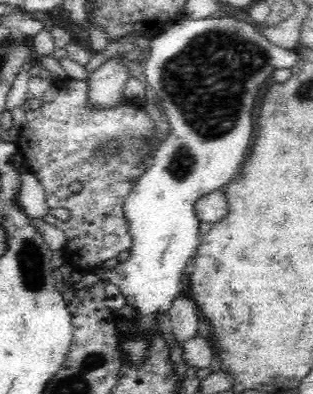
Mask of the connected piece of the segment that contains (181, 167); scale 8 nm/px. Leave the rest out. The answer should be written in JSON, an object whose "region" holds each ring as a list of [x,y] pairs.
{"region":[[[231,17],[223,18],[202,18],[199,20],[191,20],[181,18],[177,22],[170,25],[165,25],[154,36],[150,38],[149,59],[143,64],[144,74],[146,76],[146,82],[156,94],[156,102],[159,107],[162,107],[167,120],[169,121],[171,132],[167,136],[161,137],[161,142],[157,146],[154,155],[151,158],[150,164],[146,167],[145,172],[141,174],[141,177],[136,180],[133,189],[130,194],[125,198],[123,204],[123,211],[125,212],[125,219],[129,223],[129,234],[132,238],[132,246],[130,249],[131,256],[123,262],[119,263],[113,269],[104,269],[103,267],[93,270],[94,274],[100,276],[100,280],[108,284],[115,284],[119,287],[120,294],[125,297],[126,304],[132,306],[136,312],[138,312],[137,318],[131,319],[131,323],[135,323],[137,327],[141,327],[143,331],[157,330],[156,316],[157,312],[169,312],[171,310],[171,304],[173,300],[179,296],[181,291],[181,282],[183,282],[183,274],[185,274],[185,267],[189,264],[191,258],[196,256],[198,247],[200,246],[199,229],[200,221],[196,218],[195,204],[207,194],[211,192],[223,189],[227,183],[232,182],[238,174],[243,160],[245,160],[245,154],[251,146],[251,138],[253,138],[253,120],[251,120],[251,112],[253,112],[253,104],[255,104],[255,96],[259,92],[259,86],[263,86],[266,78],[272,76],[272,72],[277,68],[291,68],[297,64],[297,53],[295,50],[283,49],[280,46],[275,46],[270,43],[261,33],[261,27],[253,23],[248,23]]]}

